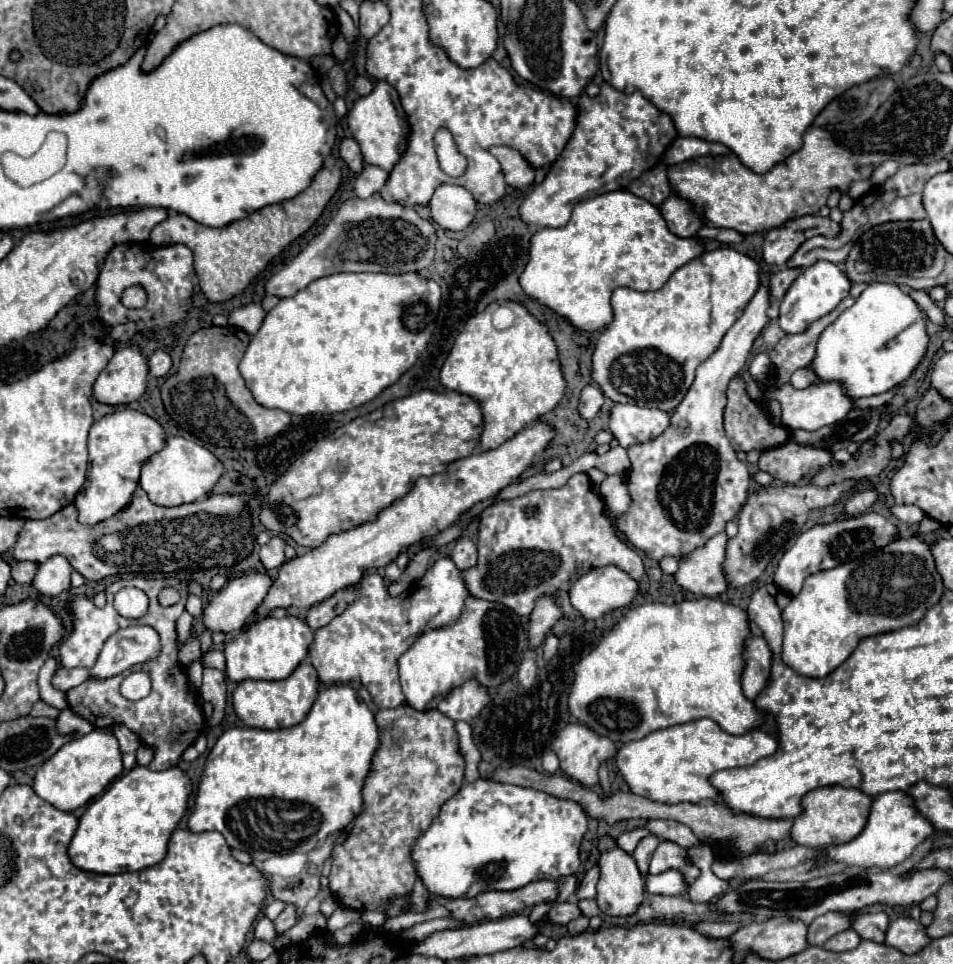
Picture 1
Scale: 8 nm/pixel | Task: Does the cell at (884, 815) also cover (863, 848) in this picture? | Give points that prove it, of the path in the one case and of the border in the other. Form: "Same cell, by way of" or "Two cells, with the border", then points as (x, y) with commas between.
Same cell, by way of (878, 831)

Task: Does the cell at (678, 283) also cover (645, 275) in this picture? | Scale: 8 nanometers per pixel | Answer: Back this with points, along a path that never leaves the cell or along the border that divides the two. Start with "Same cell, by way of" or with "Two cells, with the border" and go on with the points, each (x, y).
Two cells, with the border (612, 319), (611, 296), (618, 287), (631, 287), (638, 291), (657, 291), (666, 284), (666, 281), (668, 281), (676, 269), (699, 257), (705, 251)

